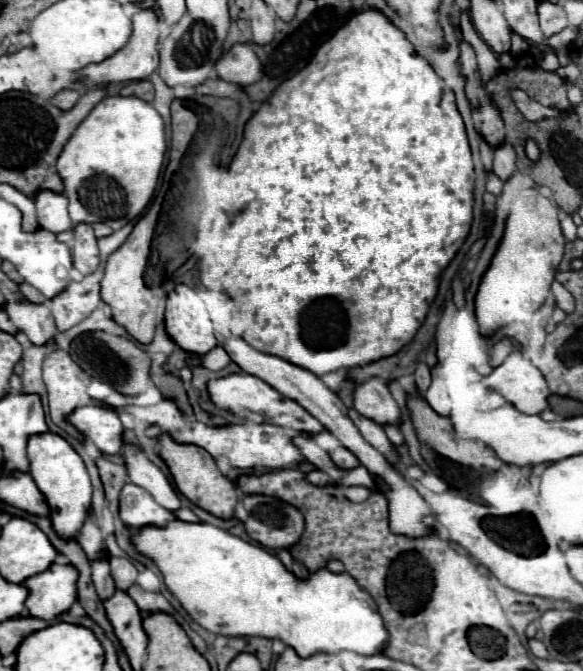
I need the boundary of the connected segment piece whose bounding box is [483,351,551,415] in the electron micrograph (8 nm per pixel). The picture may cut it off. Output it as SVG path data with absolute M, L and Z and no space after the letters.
M513 351L503 365L493 369L493 373L483 379L483 385L501 393L505 401L521 413L539 415L549 407L547 397L551 391L541 371L527 361L521 351Z

